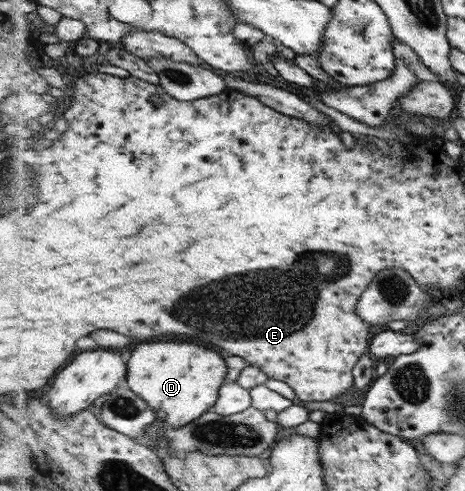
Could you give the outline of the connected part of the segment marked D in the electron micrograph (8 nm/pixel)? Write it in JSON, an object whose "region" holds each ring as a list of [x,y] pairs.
{"region":[[[163,340],[143,344],[135,350],[128,367],[128,384],[158,412],[166,425],[181,428],[206,415],[218,403],[230,373],[228,359],[219,350],[185,340]]]}

